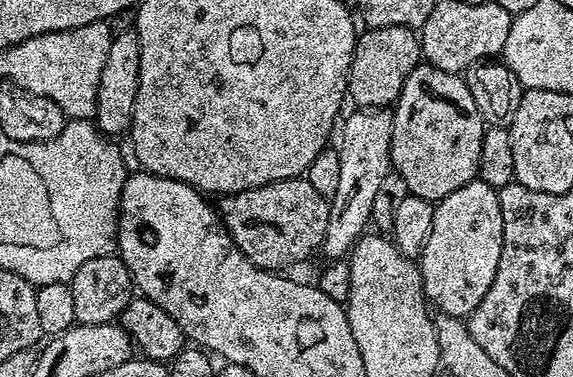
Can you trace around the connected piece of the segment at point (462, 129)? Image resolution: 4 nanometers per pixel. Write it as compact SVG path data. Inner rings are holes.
M427 63L417 65L416 70L406 79L400 98L394 102L391 115L390 165L398 175L402 175L402 179L406 179L406 187L411 196L435 203L450 195L450 191L458 191L458 187L466 187L466 183L477 180L486 126L478 107L474 107L474 98L470 96L470 87L466 87L463 76L447 73Z

